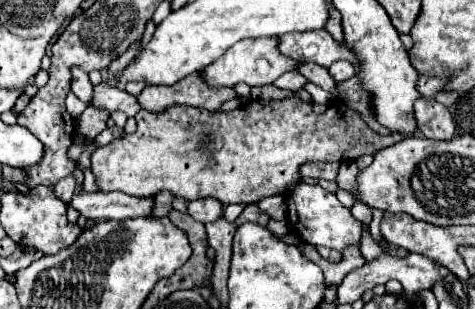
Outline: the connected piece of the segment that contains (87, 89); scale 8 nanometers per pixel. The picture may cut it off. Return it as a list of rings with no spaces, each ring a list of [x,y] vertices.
[[[79,68],[71,70],[71,74],[73,74],[73,82],[71,82],[73,94],[75,94],[81,102],[87,104],[87,102],[93,98],[93,84],[91,84],[89,76],[87,76],[83,70],[79,70]]]

